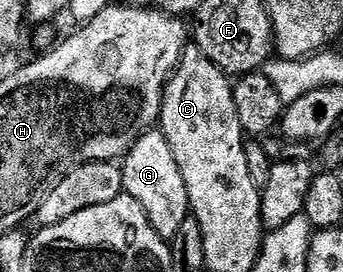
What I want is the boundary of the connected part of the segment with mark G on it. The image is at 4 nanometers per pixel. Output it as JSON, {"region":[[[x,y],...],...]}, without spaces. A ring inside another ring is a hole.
{"region":[[[162,131],[144,132],[131,151],[122,157],[121,167],[124,193],[141,202],[141,210],[145,210],[153,230],[157,230],[162,240],[174,240],[177,230],[181,230],[181,222],[189,219],[191,203],[185,190],[185,178],[181,178],[181,170],[173,158],[173,150]]]}

